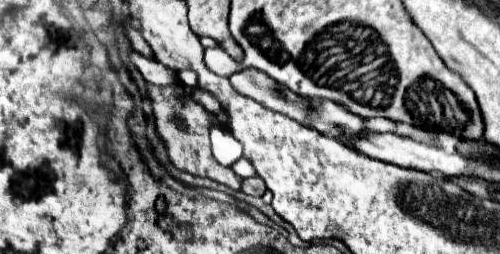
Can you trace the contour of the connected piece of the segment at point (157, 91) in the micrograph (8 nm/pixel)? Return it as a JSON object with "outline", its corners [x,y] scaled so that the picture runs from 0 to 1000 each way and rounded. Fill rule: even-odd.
{"outline":[[[348,323],[332,346],[316,346],[316,339],[296,339],[296,370],[304,386],[308,409],[308,457],[312,457],[312,496],[316,496],[316,528],[320,543],[332,559],[336,583],[336,614],[344,630],[344,646],[360,669],[372,669],[380,685],[392,693],[412,693],[424,701],[432,717],[444,717],[468,748],[480,748],[480,717],[484,701],[472,693],[460,661],[444,654],[432,638],[432,622],[424,614],[420,591],[420,543],[416,543],[416,512],[420,496],[448,496],[452,480],[444,480],[440,465],[440,417],[436,402],[412,370],[408,354],[396,346],[376,346],[364,323]],[[352,465],[372,472],[372,512],[364,512],[352,480]]]}

